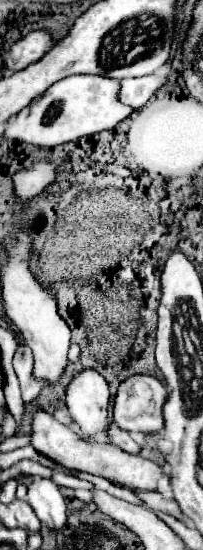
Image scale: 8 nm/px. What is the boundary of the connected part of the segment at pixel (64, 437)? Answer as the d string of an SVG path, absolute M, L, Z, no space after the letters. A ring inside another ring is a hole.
M36 409L32 413L32 431L30 431L30 437L32 437L32 447L38 451L38 453L44 453L46 457L50 457L52 461L64 465L64 467L70 467L70 469L80 469L80 471L88 471L88 473L94 473L94 475L100 475L100 477L106 477L110 481L118 481L114 483L116 487L124 487L124 489L130 489L132 493L138 495L138 499L152 511L160 511L160 513L166 513L166 515L172 515L172 517L178 517L180 521L184 519L180 507L176 501L166 501L156 489L156 483L162 475L160 467L156 463L152 463L150 459L144 459L140 455L130 455L130 453L124 453L122 449L110 445L110 443L98 443L98 441L92 441L92 439L84 439L80 437L78 433L74 433L70 427L58 423L50 413L42 411L42 409Z

